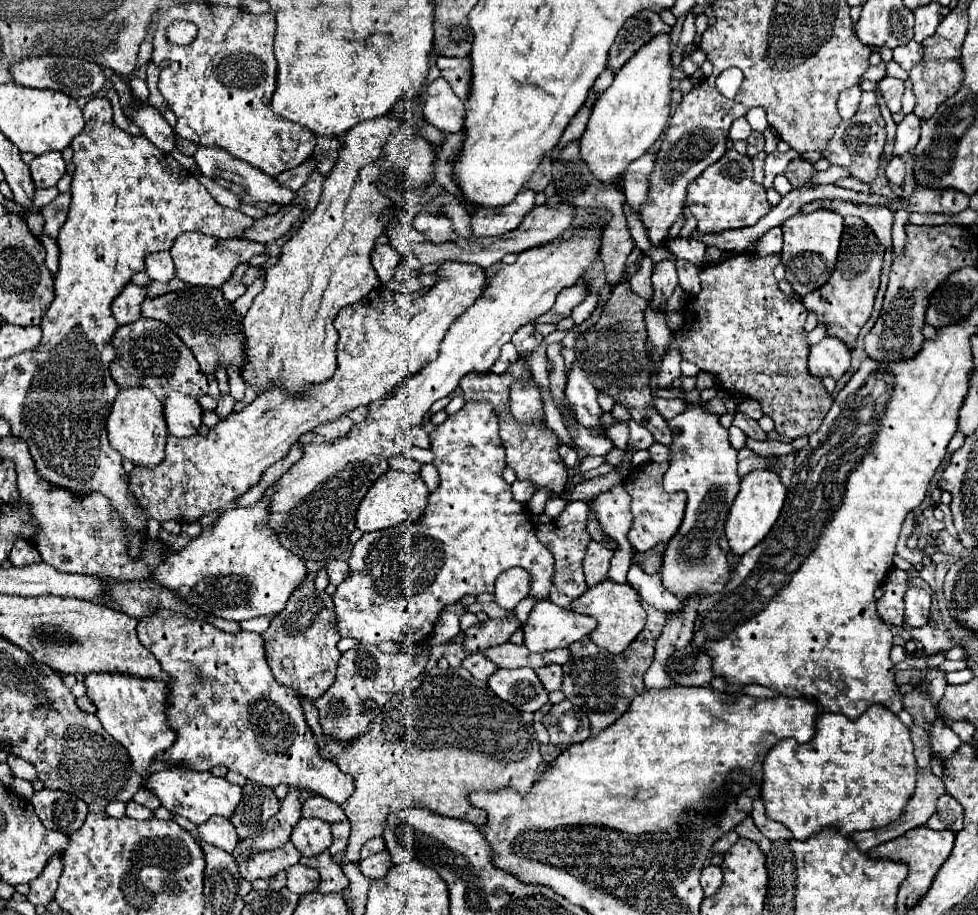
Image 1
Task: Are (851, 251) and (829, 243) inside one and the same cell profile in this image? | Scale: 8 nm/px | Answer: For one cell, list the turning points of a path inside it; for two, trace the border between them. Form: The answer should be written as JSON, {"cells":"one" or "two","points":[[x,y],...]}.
{"cells":"two","points":[[802,297],[824,287],[824,284],[832,277],[841,248],[844,227],[843,217]]}

